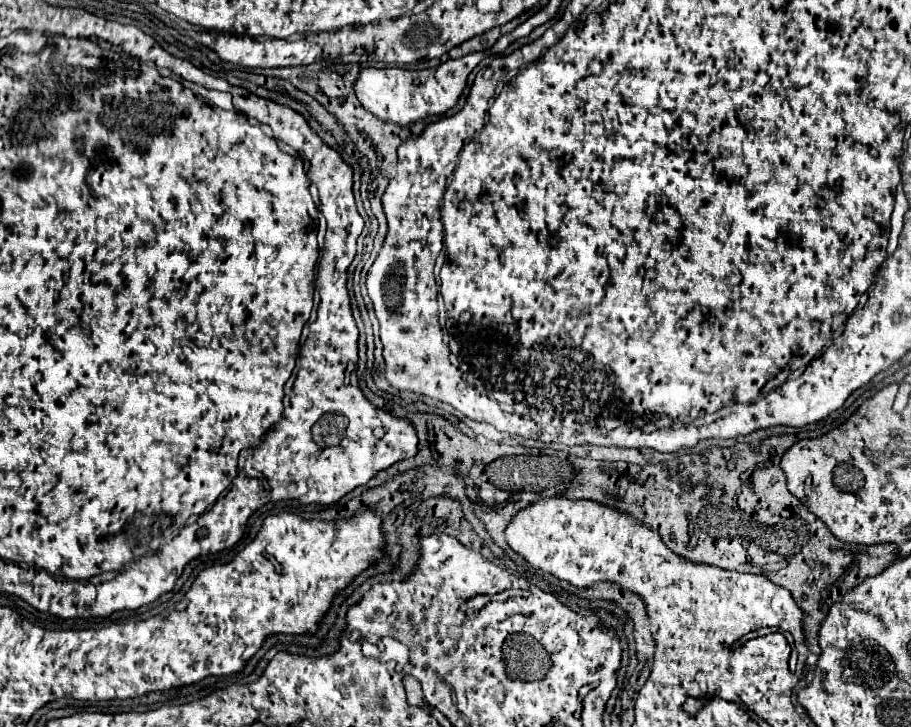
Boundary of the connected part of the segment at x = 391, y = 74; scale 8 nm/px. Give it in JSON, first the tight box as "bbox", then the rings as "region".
{"bbox":[353,52,483,128],"region":[[[473,52],[457,60],[447,60],[435,68],[427,70],[407,70],[407,68],[363,68],[353,84],[355,96],[361,106],[379,118],[401,128],[421,122],[429,116],[445,114],[453,108],[467,86],[469,72],[483,60],[483,52]]]}

